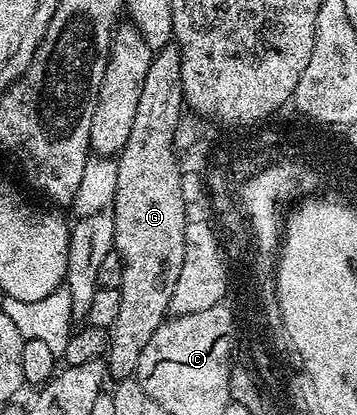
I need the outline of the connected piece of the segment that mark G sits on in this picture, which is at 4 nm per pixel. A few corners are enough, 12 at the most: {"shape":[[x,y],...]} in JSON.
{"shape":[[179,49],[155,52],[110,206],[130,379],[169,314],[190,221],[174,161]]}

